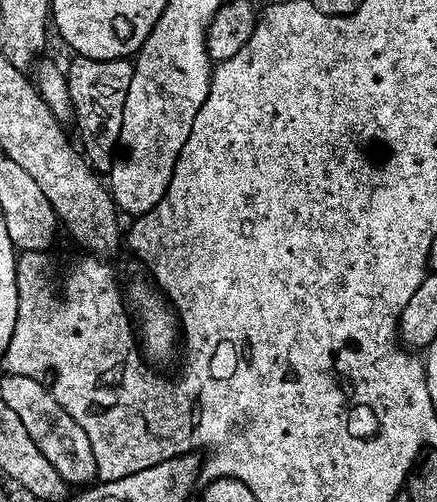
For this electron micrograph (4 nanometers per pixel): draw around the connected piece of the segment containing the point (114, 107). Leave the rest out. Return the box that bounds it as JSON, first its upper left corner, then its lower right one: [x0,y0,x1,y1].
[65,58,133,174]

